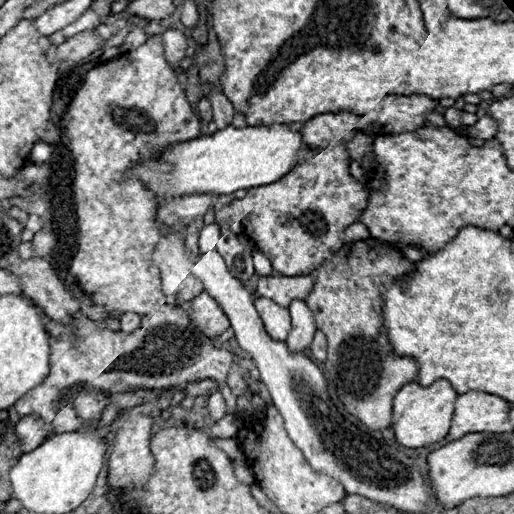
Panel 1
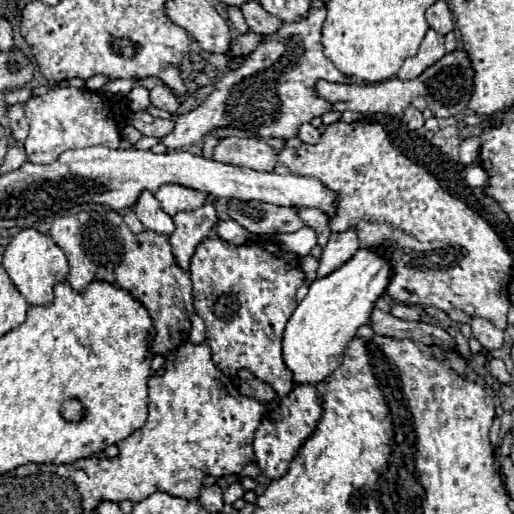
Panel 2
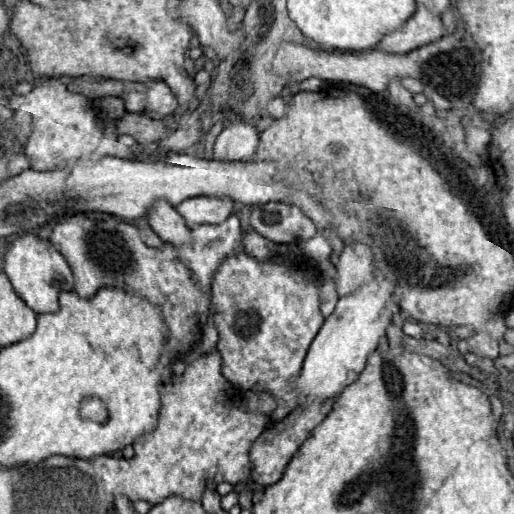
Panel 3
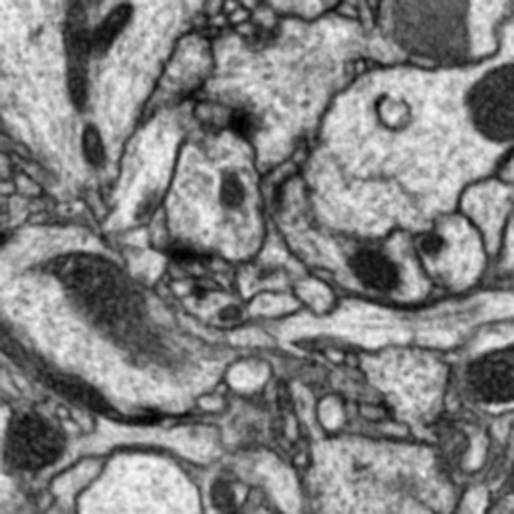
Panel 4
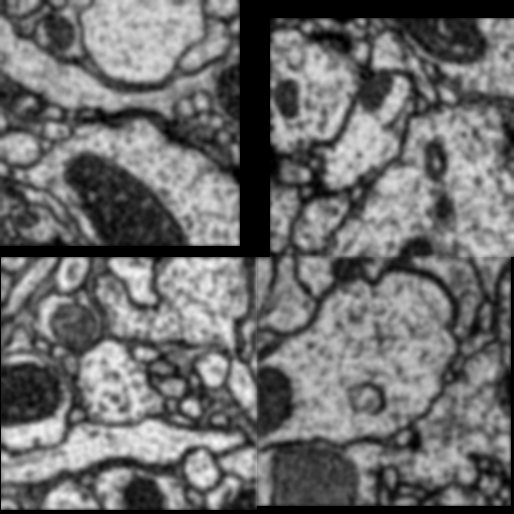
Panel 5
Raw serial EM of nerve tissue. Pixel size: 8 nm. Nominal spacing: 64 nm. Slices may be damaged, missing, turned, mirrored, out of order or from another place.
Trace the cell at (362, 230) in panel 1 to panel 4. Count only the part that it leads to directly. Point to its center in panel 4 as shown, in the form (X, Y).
(272, 269)

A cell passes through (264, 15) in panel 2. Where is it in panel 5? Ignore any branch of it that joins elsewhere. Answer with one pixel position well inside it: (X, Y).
(29, 0)

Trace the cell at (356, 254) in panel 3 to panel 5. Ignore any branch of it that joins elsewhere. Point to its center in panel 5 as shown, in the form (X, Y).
(390, 54)

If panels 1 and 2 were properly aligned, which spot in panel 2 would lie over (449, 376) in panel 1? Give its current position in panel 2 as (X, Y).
(49, 311)

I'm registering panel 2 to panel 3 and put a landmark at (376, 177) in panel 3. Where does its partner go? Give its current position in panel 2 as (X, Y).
(387, 189)

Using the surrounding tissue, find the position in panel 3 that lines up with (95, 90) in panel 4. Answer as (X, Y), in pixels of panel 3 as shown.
(384, 427)

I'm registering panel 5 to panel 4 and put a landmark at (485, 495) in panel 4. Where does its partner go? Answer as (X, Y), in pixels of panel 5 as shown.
(56, 285)

